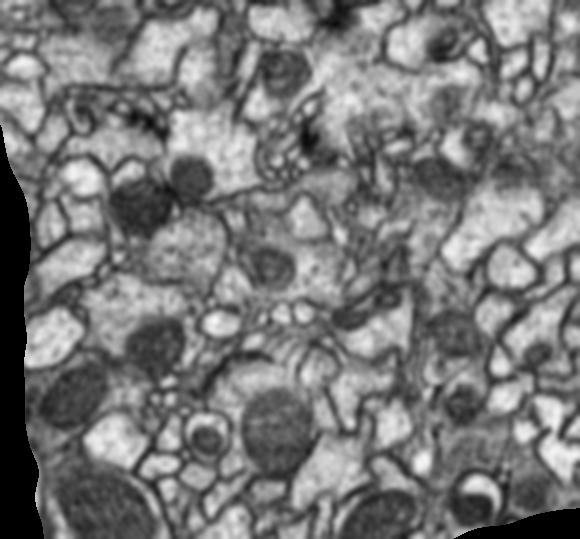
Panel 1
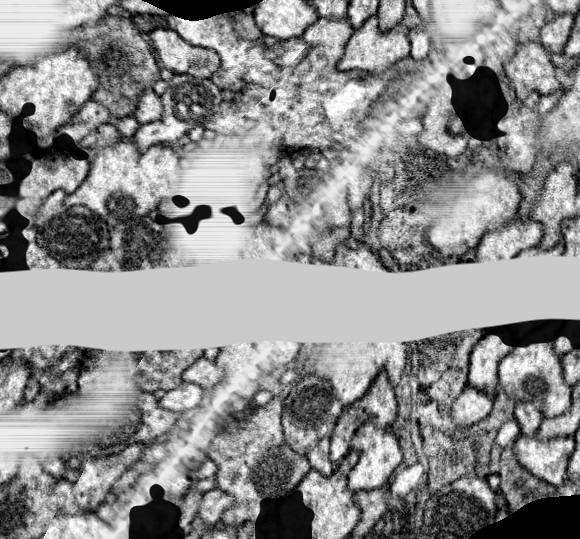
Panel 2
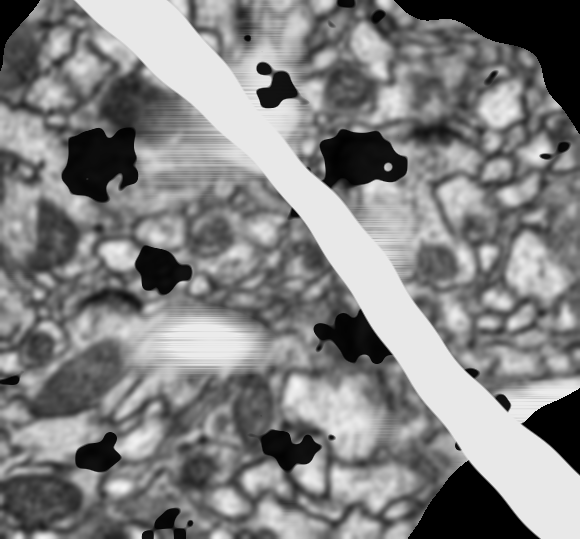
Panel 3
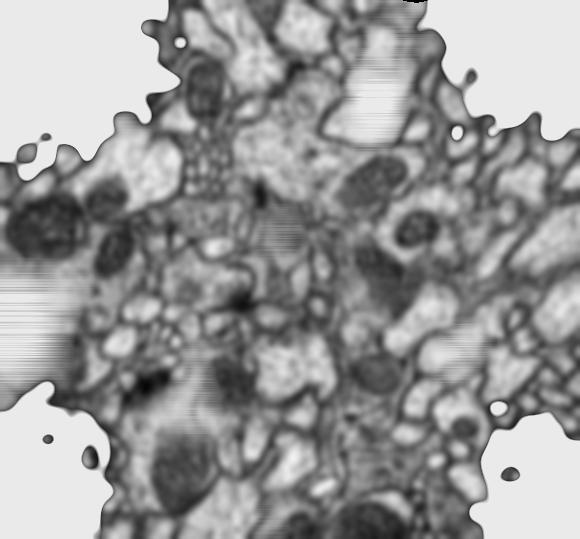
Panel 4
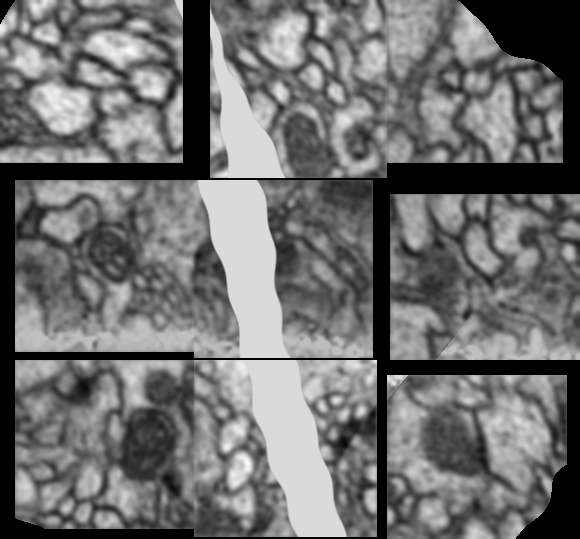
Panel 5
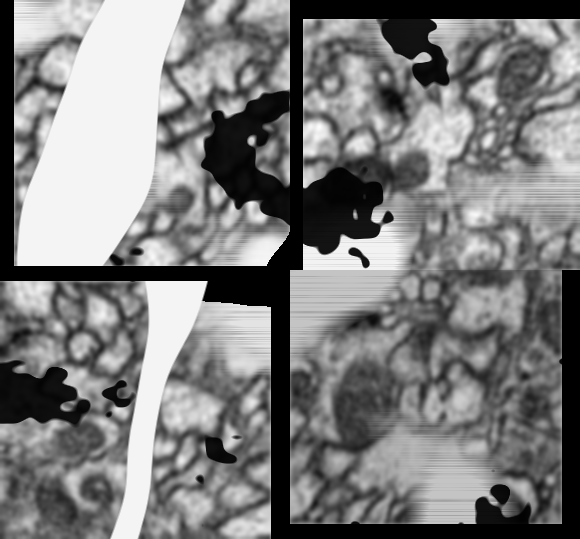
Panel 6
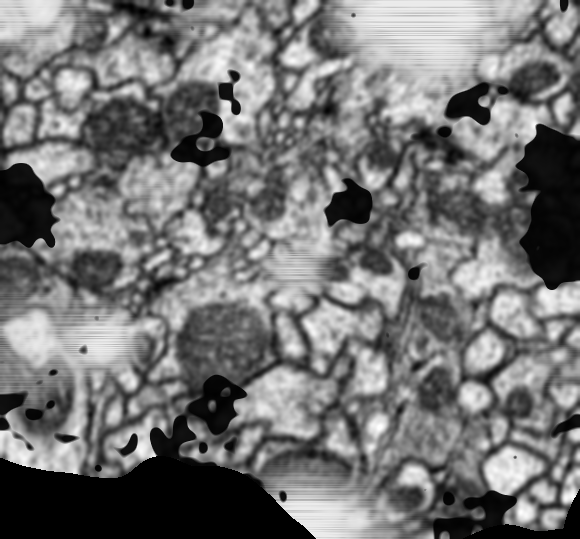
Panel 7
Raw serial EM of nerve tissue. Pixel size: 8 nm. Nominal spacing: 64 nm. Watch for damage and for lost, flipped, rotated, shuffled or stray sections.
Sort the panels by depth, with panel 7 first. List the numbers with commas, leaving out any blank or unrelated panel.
7, 1, 3, 6, 4, 5, 2

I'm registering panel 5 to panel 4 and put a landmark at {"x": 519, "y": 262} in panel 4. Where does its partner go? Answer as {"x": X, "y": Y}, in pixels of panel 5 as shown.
{"x": 404, "y": 66}

